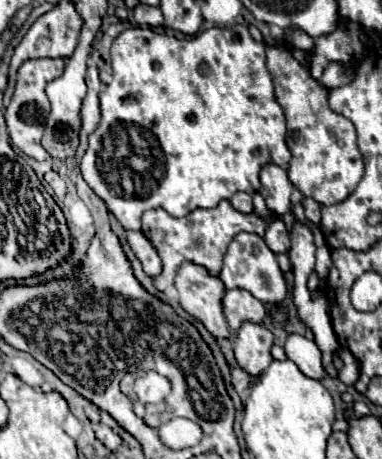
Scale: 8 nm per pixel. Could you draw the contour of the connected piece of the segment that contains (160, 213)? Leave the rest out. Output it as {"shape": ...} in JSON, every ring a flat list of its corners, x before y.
{"shape":[[226,199,220,201,212,209,194,209,186,217,180,217,180,219,170,217,164,209,148,209,142,215,142,233,156,247,156,251,162,259,162,267,164,267,162,275,154,277,156,289,164,291,170,285,174,285,174,277,176,277,176,271,182,261,198,263,198,265,206,267,212,275,218,275,218,271,222,269,222,259,224,259,226,247,230,245,230,239,234,239,234,235,238,235,242,231,264,235,266,227,268,227,268,221,260,219,254,213,246,215,246,213,234,211,234,207]]}

